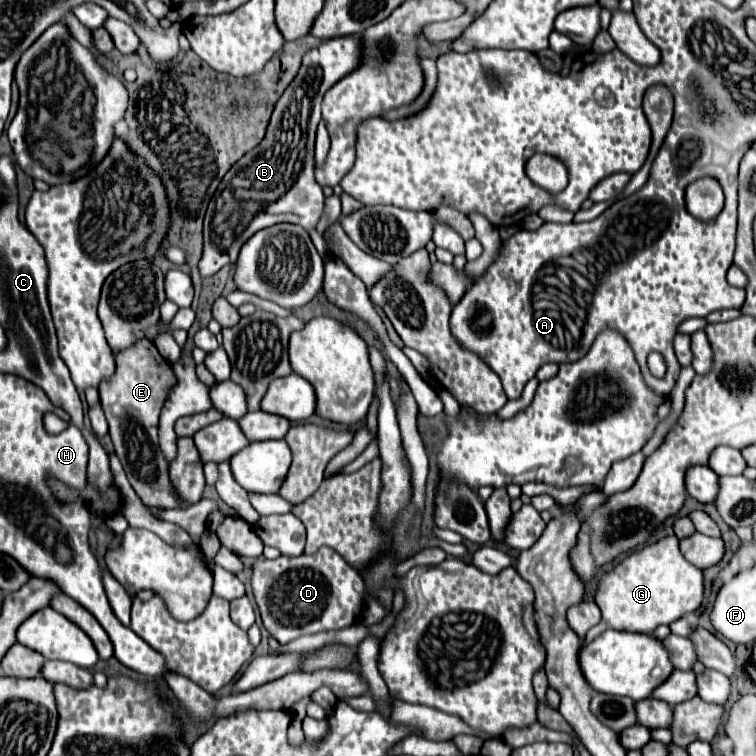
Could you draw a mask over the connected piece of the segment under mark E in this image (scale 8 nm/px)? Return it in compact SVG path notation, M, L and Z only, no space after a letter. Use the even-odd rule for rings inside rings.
M139 341L131 349L117 353L117 371L99 387L101 405L109 423L109 437L115 453L127 473L127 479L145 505L163 509L185 509L169 479L169 463L159 447L159 415L169 399L177 379L169 363L165 363L151 341Z

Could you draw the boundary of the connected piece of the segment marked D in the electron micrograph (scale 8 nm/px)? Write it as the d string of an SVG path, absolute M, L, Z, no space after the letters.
M321 547L313 555L299 555L299 557L277 557L273 561L259 559L253 567L253 595L259 605L263 625L265 629L281 643L287 645L289 641L301 637L301 635L311 635L319 631L337 631L345 629L349 625L355 625L361 621L361 611L363 611L363 599L365 599L365 581L361 573L349 565L335 549L331 547Z

